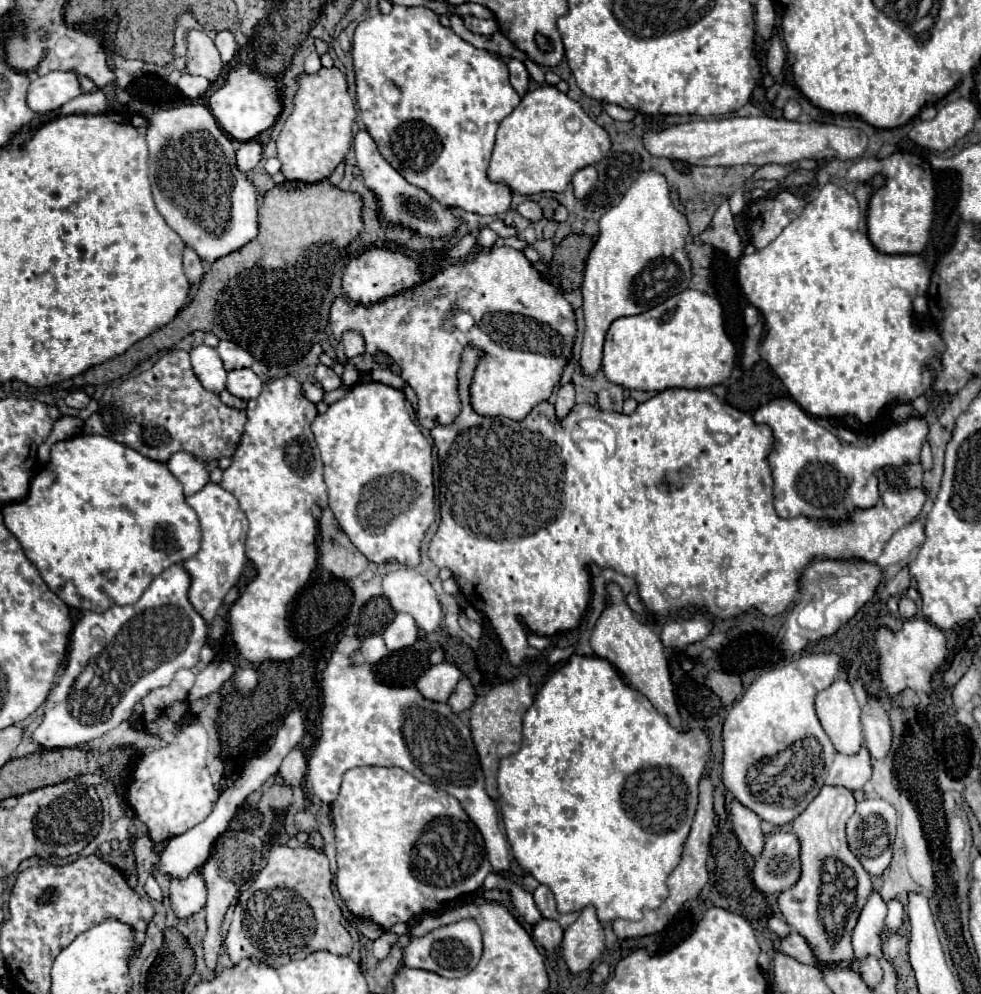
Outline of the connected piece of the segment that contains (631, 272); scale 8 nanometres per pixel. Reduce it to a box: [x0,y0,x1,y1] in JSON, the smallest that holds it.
[579,173,691,377]

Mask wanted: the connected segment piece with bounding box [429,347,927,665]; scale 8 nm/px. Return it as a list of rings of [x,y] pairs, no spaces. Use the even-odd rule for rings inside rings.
[[[467,347],[463,351],[463,361],[461,361],[459,375],[457,375],[459,377],[457,389],[459,389],[459,401],[461,401],[459,417],[451,425],[431,429],[431,437],[433,437],[435,447],[439,451],[439,465],[441,465],[441,477],[439,477],[441,525],[439,525],[439,531],[435,533],[435,537],[431,539],[429,557],[435,561],[437,567],[447,567],[453,571],[453,577],[461,585],[463,595],[489,619],[489,623],[497,631],[503,647],[509,653],[509,661],[513,665],[521,665],[527,659],[535,661],[539,657],[537,649],[529,647],[527,639],[523,639],[523,637],[527,637],[527,633],[533,631],[535,635],[551,637],[551,635],[560,634],[561,631],[570,631],[578,627],[591,601],[589,563],[594,563],[601,568],[611,568],[621,574],[633,577],[645,607],[653,613],[659,613],[659,615],[673,615],[673,613],[687,609],[687,607],[701,609],[717,619],[731,619],[751,607],[759,609],[765,615],[779,615],[791,605],[791,601],[799,589],[797,583],[799,583],[801,571],[805,569],[805,565],[809,561],[819,559],[819,557],[831,557],[831,559],[861,557],[865,561],[877,561],[883,553],[885,543],[893,537],[893,533],[897,529],[901,529],[903,525],[915,521],[927,501],[925,489],[915,487],[915,489],[897,491],[897,493],[887,491],[885,499],[879,499],[879,503],[875,507],[857,509],[849,521],[839,523],[839,525],[829,523],[829,521],[815,521],[815,519],[807,519],[807,517],[781,519],[773,509],[773,475],[771,475],[771,465],[767,461],[767,457],[775,445],[775,437],[773,437],[771,427],[757,425],[750,413],[743,413],[731,405],[727,405],[725,401],[719,401],[715,397],[715,393],[711,393],[709,389],[701,389],[701,391],[665,389],[665,391],[657,393],[655,397],[639,403],[639,407],[635,409],[633,415],[599,411],[591,405],[575,405],[573,411],[565,417],[565,421],[557,421],[555,407],[545,401],[545,403],[537,405],[533,409],[533,415],[525,417],[523,421],[511,421],[505,417],[481,417],[471,409],[469,383],[473,379],[473,369],[477,365],[477,359],[479,359],[479,349]],[[715,433],[719,433],[717,435],[719,443],[713,437]],[[519,619],[527,625],[527,629],[523,629],[519,625]]]

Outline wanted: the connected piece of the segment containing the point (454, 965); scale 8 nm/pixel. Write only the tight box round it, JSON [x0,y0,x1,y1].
[403,919,483,977]

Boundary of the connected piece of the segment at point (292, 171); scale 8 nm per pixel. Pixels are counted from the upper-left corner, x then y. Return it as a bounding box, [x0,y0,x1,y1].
[277,67,353,183]

